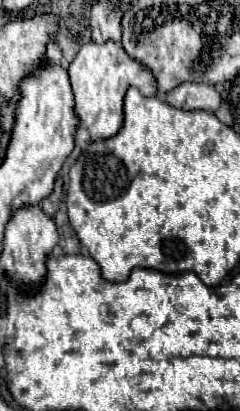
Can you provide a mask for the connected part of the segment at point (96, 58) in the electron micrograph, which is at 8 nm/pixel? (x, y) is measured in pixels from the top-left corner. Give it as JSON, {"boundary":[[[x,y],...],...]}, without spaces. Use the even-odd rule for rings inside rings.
{"boundary":[[[118,42],[106,44],[82,44],[76,58],[68,68],[70,86],[74,92],[74,114],[78,118],[78,128],[86,128],[90,132],[90,140],[106,140],[112,138],[123,123],[124,94],[130,86],[136,86],[146,96],[156,94],[156,80],[152,72],[140,62],[132,60]]]}

